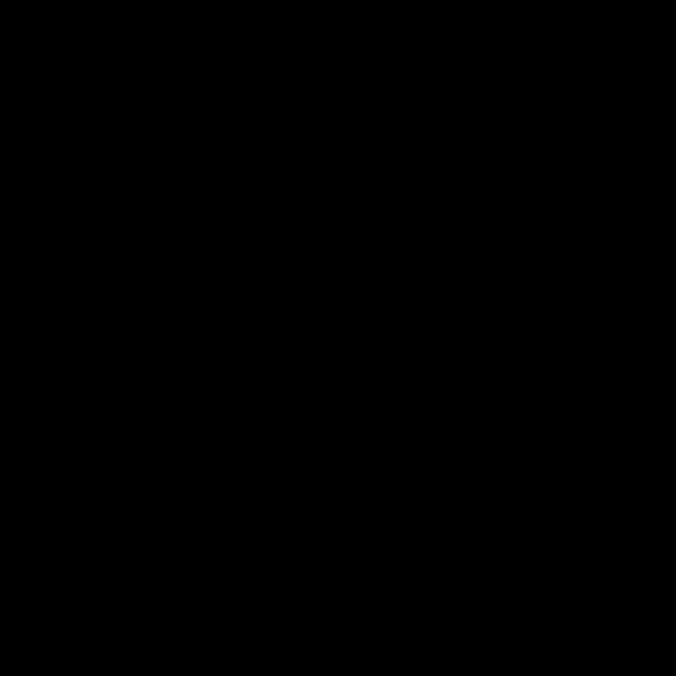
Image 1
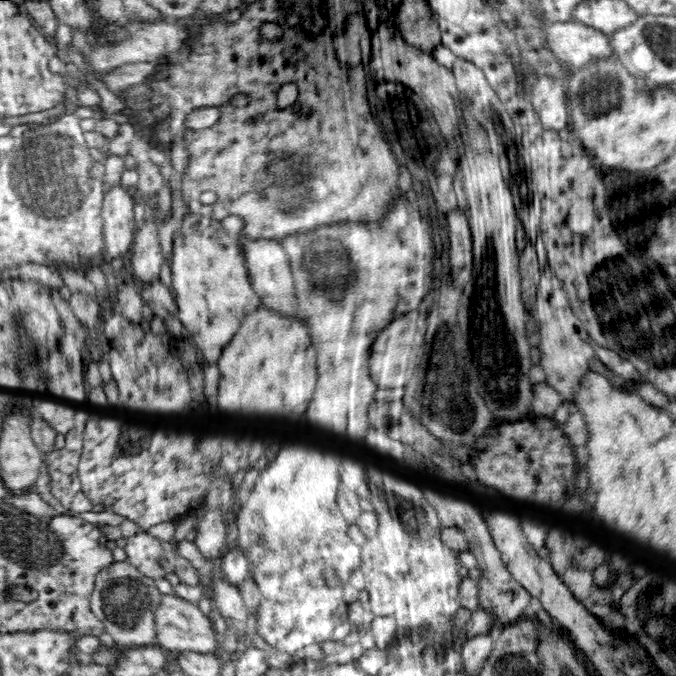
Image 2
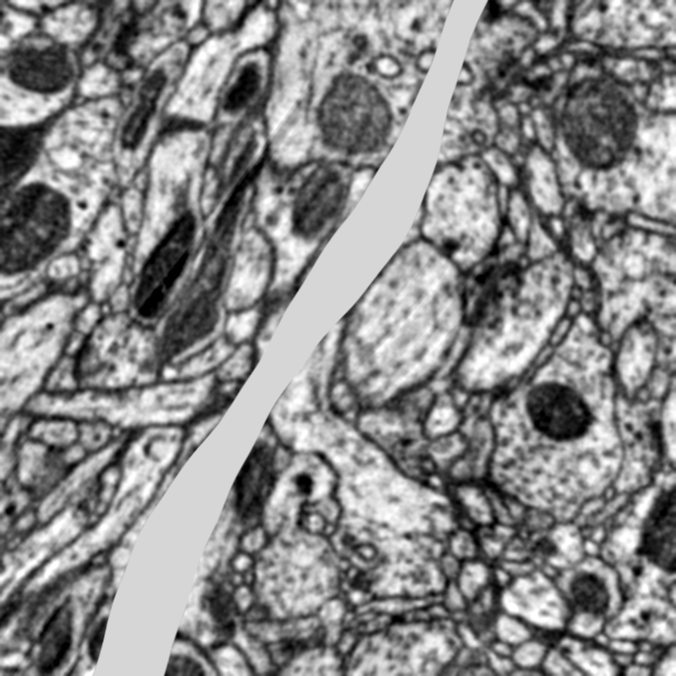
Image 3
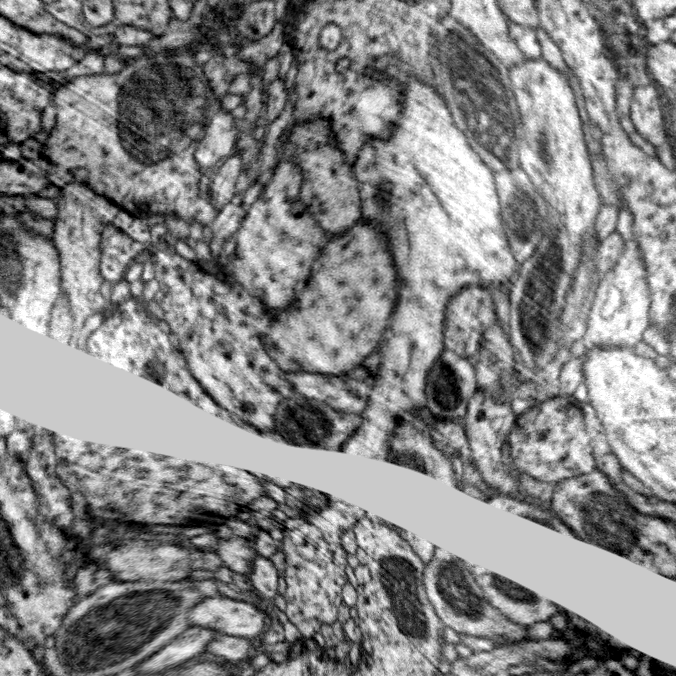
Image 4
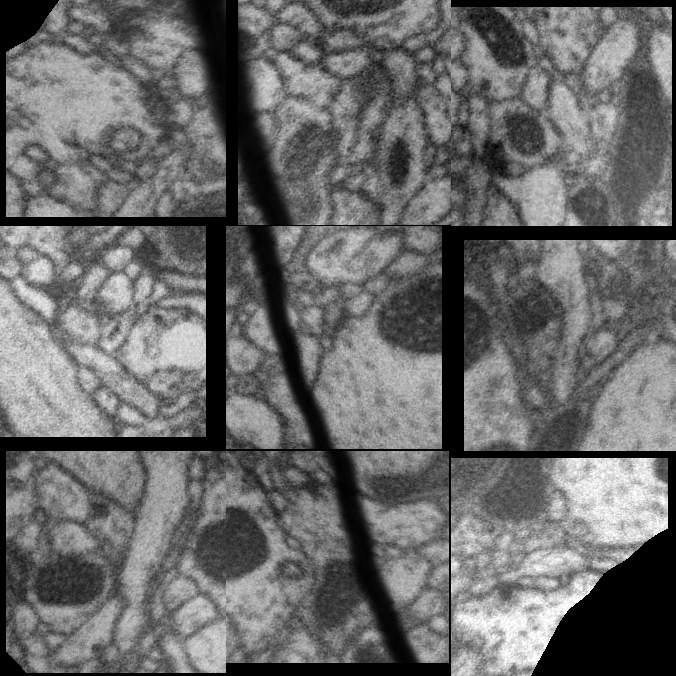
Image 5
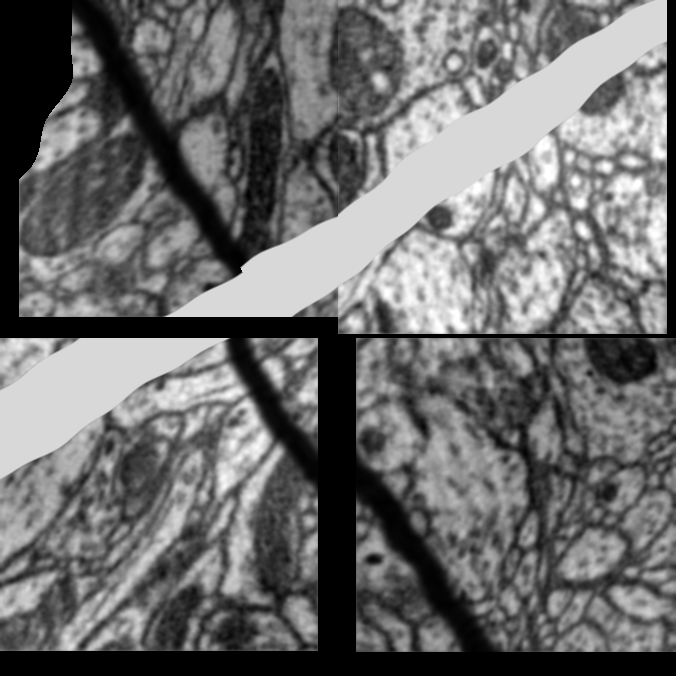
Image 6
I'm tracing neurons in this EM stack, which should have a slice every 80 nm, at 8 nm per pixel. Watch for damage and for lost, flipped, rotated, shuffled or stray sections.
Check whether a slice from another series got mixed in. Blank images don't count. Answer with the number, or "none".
5

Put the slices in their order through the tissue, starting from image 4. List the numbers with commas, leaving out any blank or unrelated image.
4, 2, 3, 6

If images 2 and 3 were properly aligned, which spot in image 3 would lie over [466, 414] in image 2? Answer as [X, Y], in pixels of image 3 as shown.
[176, 324]

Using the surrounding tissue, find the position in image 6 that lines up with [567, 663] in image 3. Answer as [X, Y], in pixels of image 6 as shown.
[602, 608]

